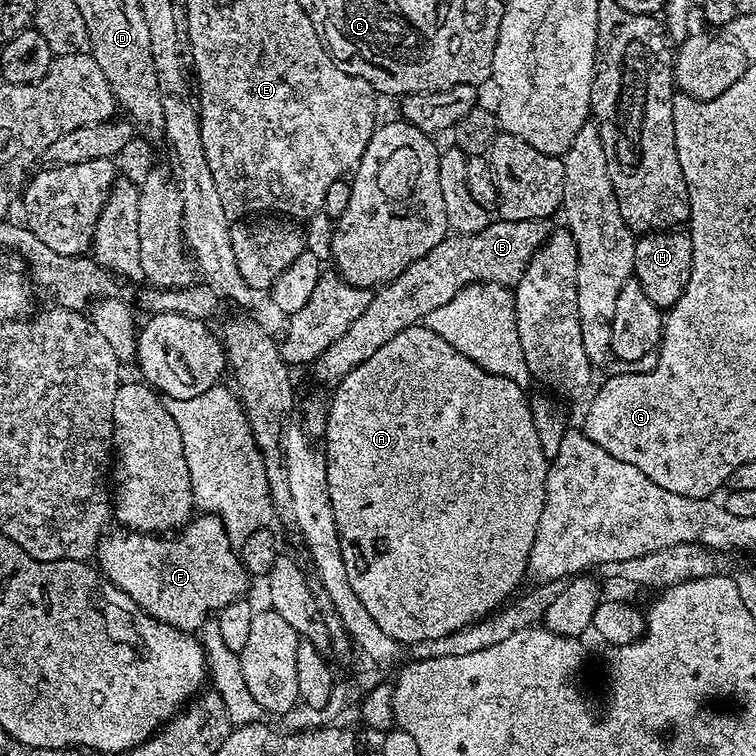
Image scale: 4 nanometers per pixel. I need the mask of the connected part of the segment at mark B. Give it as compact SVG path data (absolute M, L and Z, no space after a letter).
M498 218L489 221L487 227L473 235L451 233L445 236L430 250L430 254L422 254L422 258L406 266L400 276L375 289L370 306L366 306L358 322L354 322L354 326L350 326L338 342L320 355L321 378L329 386L339 384L340 379L354 366L362 366L374 350L382 350L394 334L402 334L402 330L427 321L430 313L452 301L466 285L489 283L513 287L551 231L549 221Z

